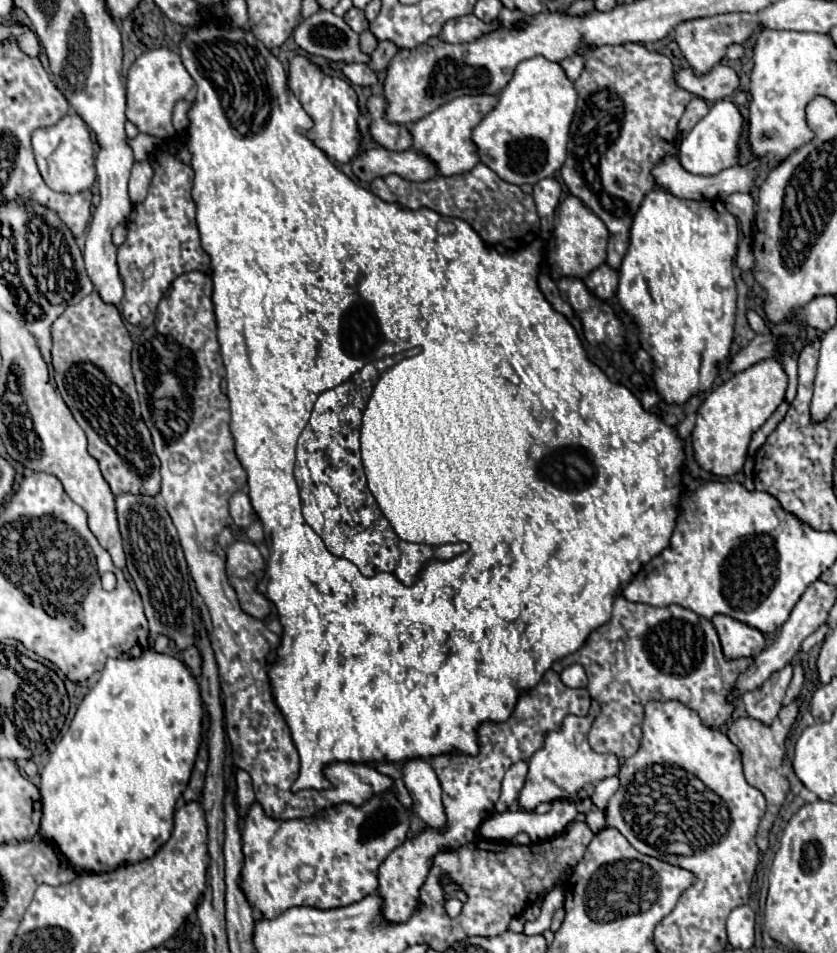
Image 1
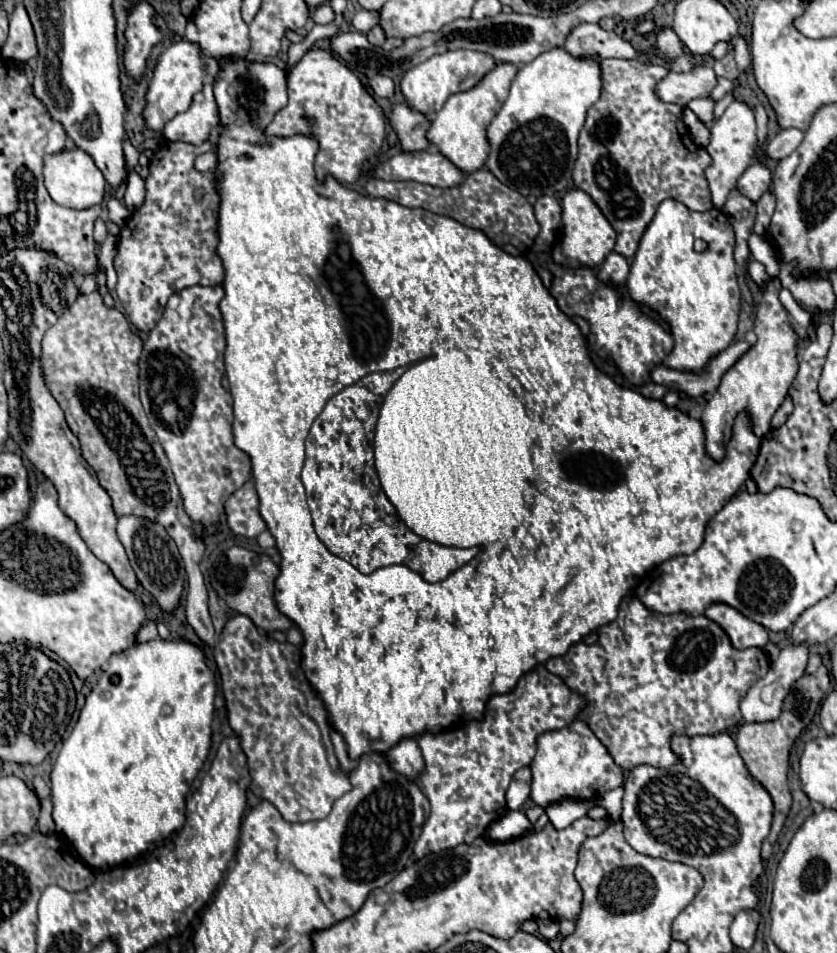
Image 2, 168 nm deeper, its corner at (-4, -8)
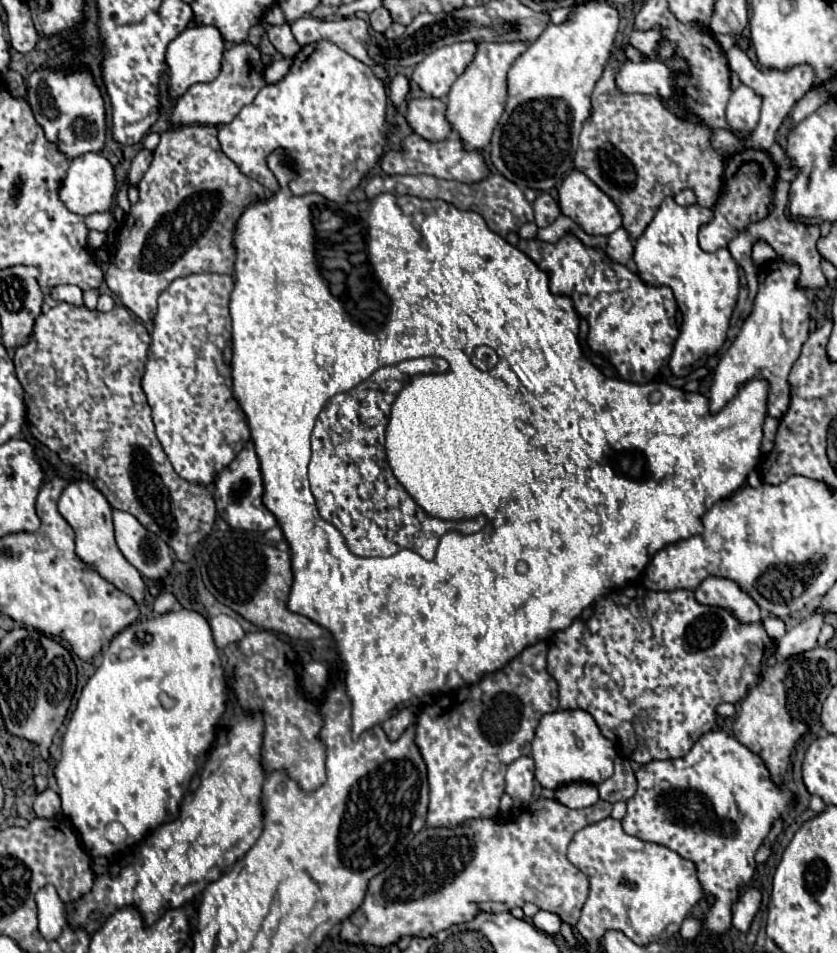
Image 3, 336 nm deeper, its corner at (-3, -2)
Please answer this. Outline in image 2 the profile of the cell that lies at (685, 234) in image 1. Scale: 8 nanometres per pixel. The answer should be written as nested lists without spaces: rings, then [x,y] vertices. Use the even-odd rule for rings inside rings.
[[[674,199],[662,201],[632,259],[626,289],[636,303],[650,305],[670,323],[674,351],[664,365],[678,371],[704,369],[710,357],[730,345],[740,313],[734,231],[728,217],[720,209],[698,213]],[[696,239],[706,241],[708,249],[696,253]]]

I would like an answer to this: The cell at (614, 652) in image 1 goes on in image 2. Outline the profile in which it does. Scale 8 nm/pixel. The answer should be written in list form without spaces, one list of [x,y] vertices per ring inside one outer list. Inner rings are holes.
[[[632,595],[622,599],[618,617],[612,623],[602,625],[598,637],[600,639],[594,645],[574,643],[564,657],[548,659],[546,669],[562,677],[572,691],[586,699],[586,707],[576,715],[576,719],[588,723],[594,735],[610,751],[616,765],[626,771],[642,763],[662,769],[678,763],[678,755],[670,749],[674,735],[716,735],[742,723],[740,699],[744,699],[756,679],[766,675],[770,665],[764,649],[732,647],[726,631],[712,619],[688,613],[662,615],[646,609],[640,599]]]

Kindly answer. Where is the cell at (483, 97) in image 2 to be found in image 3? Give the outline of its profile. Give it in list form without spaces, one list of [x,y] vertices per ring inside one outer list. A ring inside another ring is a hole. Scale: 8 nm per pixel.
[[[507,43],[507,45],[477,45],[477,53],[473,63],[465,69],[463,75],[451,85],[447,95],[447,111],[445,117],[451,129],[459,135],[465,151],[481,151],[491,143],[493,129],[503,113],[505,97],[507,97],[507,71],[515,63],[515,59],[527,49],[523,43]]]

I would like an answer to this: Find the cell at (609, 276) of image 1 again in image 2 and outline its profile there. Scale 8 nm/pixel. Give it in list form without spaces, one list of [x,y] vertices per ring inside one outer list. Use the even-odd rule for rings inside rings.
[[[612,251],[604,259],[604,263],[598,267],[598,279],[608,285],[622,285],[622,283],[626,283],[628,271],[630,271],[628,259],[624,255]]]

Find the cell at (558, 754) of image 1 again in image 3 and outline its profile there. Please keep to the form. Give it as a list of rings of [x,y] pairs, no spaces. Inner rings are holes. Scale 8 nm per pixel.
[[[581,709],[575,711],[555,711],[541,717],[539,727],[535,731],[535,739],[531,743],[531,757],[535,761],[535,779],[545,789],[559,789],[567,783],[593,783],[599,785],[613,773],[613,761],[617,757],[615,747],[609,739],[605,739],[595,723],[595,719]],[[575,739],[583,741],[579,749]]]

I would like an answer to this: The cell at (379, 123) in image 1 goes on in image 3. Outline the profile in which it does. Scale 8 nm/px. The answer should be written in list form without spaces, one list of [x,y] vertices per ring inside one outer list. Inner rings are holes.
[[[429,97],[411,99],[407,103],[405,119],[409,127],[423,139],[443,141],[451,133],[451,127],[447,125],[443,113],[445,113],[445,103],[441,99],[429,99]]]

